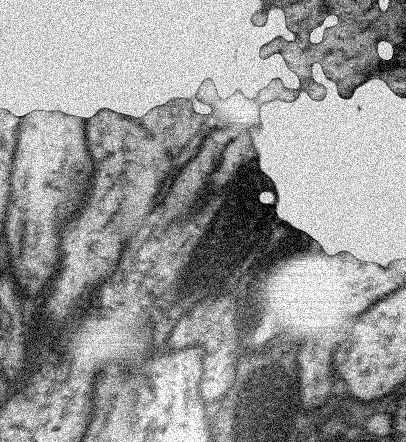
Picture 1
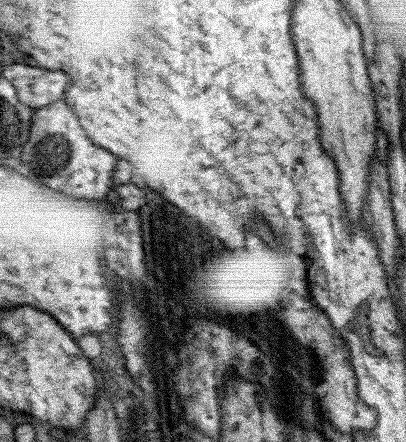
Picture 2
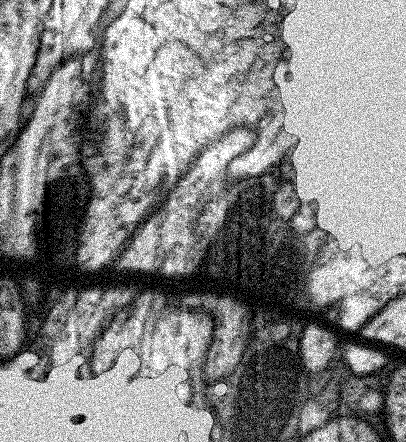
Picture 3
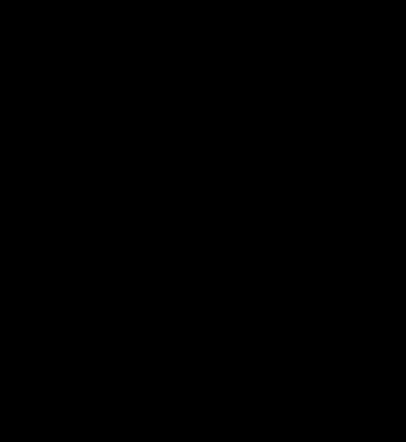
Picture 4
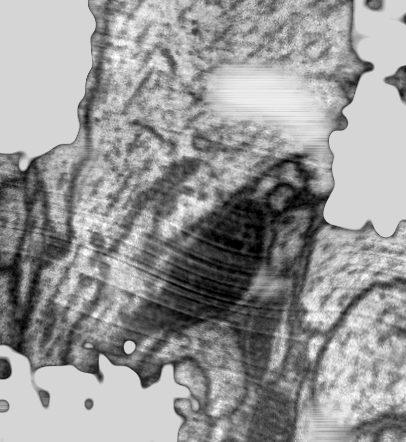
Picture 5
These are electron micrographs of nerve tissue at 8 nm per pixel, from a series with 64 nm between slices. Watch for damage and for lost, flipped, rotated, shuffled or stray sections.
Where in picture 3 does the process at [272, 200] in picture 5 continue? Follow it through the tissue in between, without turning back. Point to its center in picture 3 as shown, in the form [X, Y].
[286, 197]

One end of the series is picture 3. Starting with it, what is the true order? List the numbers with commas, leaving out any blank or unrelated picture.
3, 1, 5, 2

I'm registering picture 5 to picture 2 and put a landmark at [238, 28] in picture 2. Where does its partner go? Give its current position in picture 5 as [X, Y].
[159, 39]

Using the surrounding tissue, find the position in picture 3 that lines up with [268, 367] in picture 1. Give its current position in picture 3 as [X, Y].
[270, 354]

